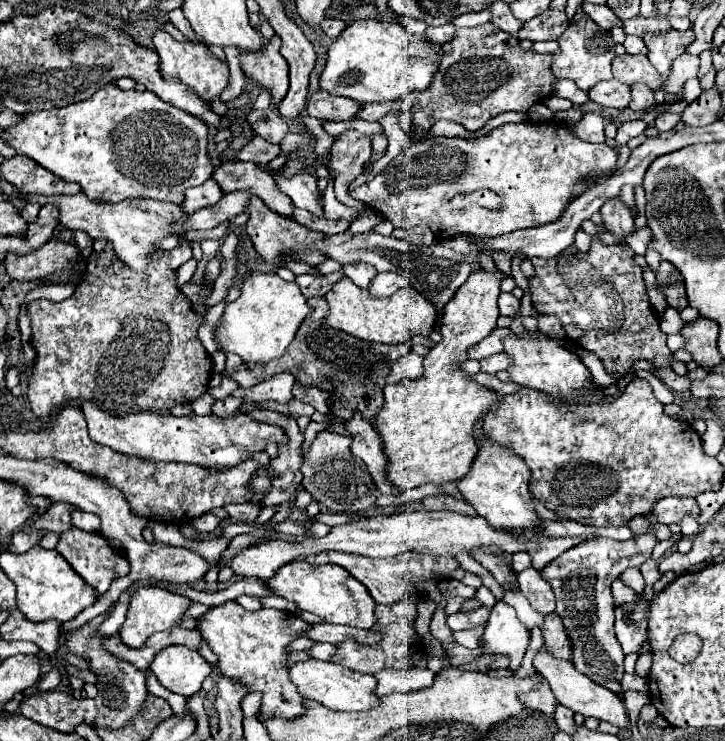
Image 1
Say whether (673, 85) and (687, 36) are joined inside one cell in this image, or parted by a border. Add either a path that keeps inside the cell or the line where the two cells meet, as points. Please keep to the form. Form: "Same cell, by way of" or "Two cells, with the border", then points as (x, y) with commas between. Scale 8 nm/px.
Two cells, with the border (662, 78), (668, 78), (670, 68), (672, 67), (673, 59), (676, 59), (679, 55), (682, 55), (685, 52)

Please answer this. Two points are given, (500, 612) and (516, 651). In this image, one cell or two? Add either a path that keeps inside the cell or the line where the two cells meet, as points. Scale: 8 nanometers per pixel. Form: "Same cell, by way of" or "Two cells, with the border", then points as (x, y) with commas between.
Same cell, by way of (510, 630)

